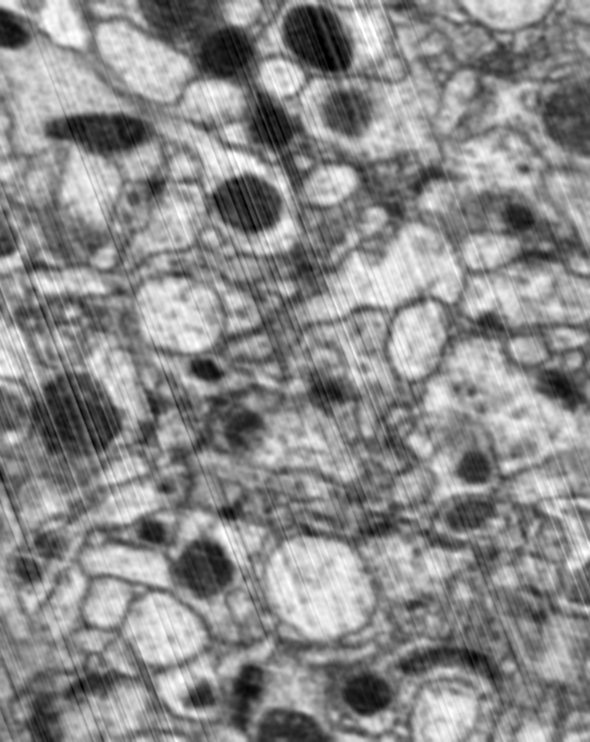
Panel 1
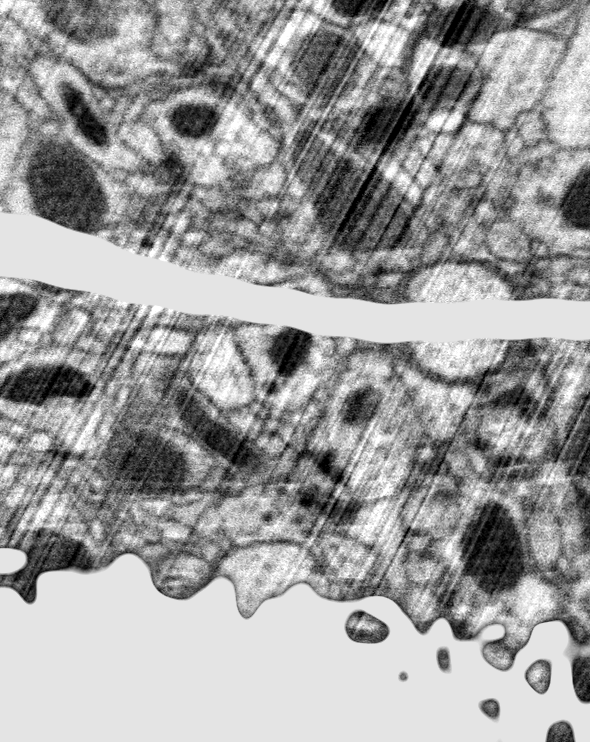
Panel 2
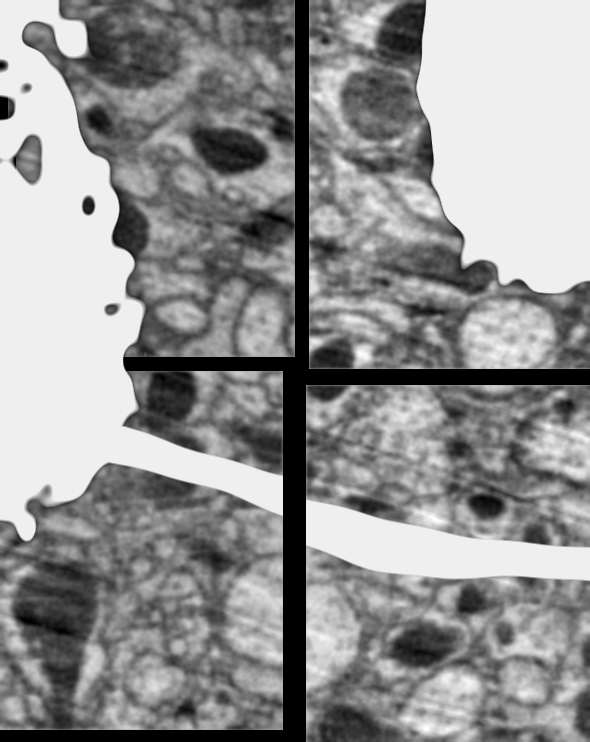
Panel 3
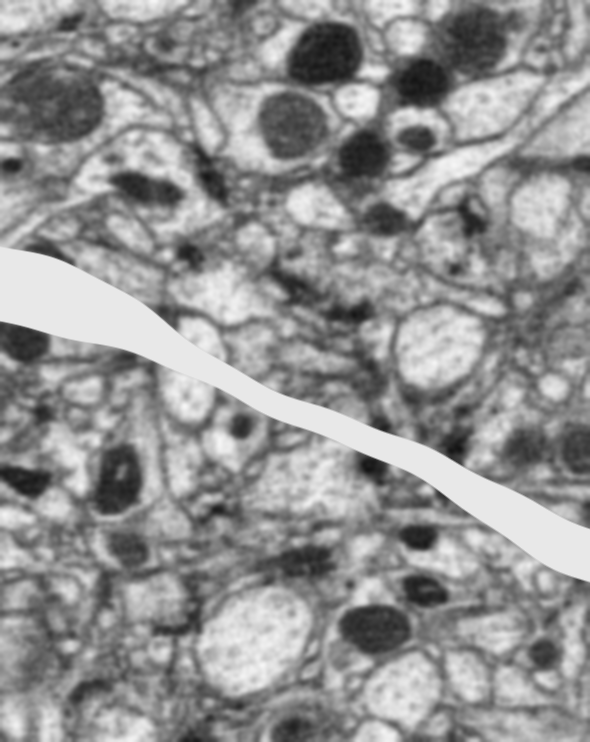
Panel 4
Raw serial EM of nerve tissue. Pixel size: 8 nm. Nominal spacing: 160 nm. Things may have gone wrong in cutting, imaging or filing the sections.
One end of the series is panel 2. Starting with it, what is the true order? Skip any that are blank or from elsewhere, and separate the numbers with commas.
2, 3, 4, 1

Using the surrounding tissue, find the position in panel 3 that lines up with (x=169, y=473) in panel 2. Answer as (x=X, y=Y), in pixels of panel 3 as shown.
(x=178, y=486)

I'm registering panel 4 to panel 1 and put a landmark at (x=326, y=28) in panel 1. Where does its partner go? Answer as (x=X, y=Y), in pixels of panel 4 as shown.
(x=324, y=46)

